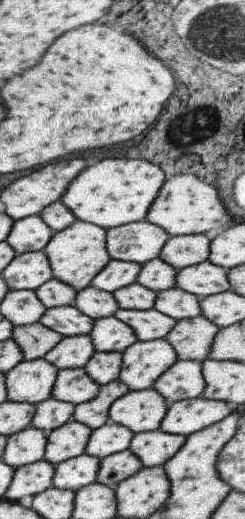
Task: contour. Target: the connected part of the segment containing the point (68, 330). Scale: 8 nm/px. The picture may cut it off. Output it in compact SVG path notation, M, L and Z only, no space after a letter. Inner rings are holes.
M72 306L64 308L46 308L39 318L40 324L46 328L62 334L62 336L78 336L78 334L88 334L92 328L92 320L88 316L82 316Z

